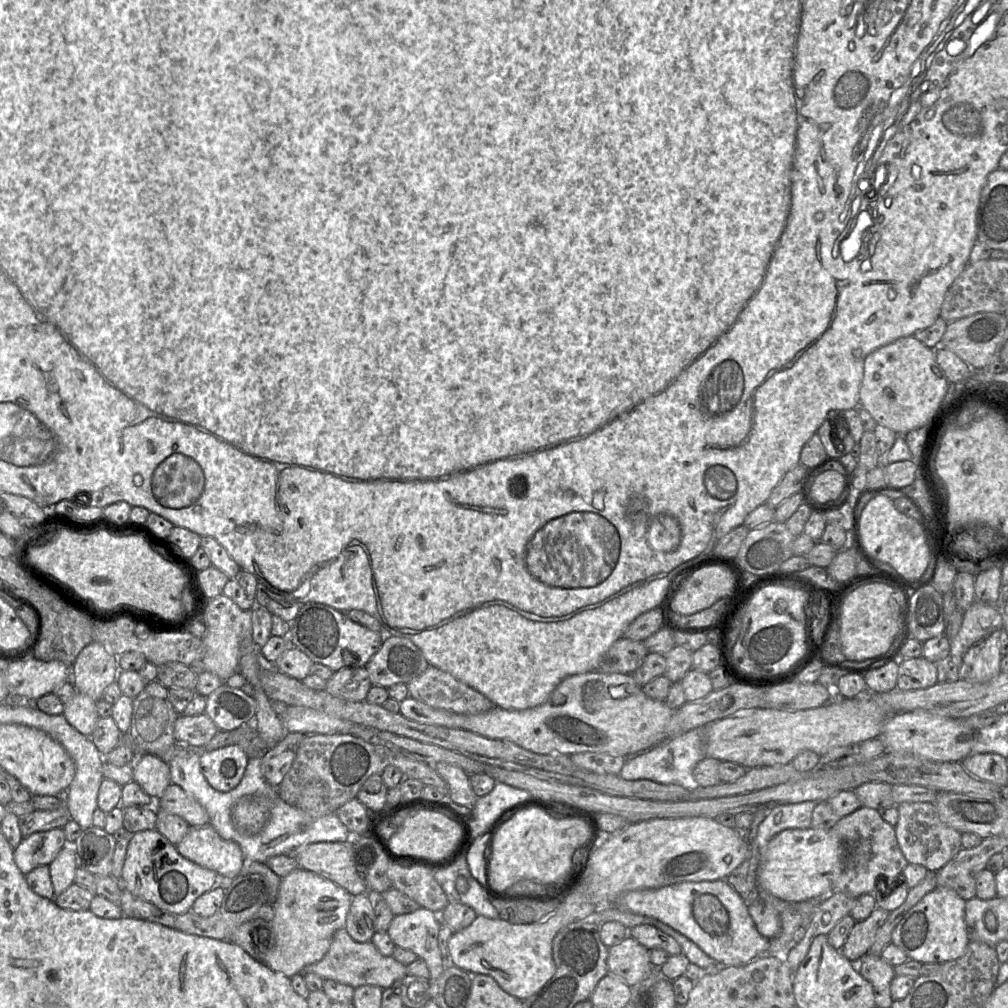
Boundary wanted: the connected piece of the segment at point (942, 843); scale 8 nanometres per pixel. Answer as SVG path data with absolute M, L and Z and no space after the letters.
M903 802L897 806L899 820L895 828L897 841L906 860L937 872L962 849L962 833L943 823L931 802Z

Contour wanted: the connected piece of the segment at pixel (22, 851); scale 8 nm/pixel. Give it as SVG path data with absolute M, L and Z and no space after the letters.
M62 827L35 832L24 837L14 849L14 861L25 876L38 866L49 865L66 845Z

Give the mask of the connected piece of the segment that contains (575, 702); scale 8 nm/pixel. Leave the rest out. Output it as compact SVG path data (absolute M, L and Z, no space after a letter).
M599 671L566 677L544 704L526 710L494 707L479 714L458 714L432 708L410 696L400 702L399 708L399 713L409 720L508 740L537 754L594 752L623 757L669 740L666 726L674 713L665 701L648 697L631 674Z

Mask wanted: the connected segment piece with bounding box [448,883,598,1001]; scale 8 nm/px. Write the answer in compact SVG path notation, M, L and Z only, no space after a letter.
M582 883L551 915L536 923L511 924L502 919L491 919L477 915L468 927L456 931L450 936L448 940L448 963L469 974L490 976L505 992L521 1001L525 1000L538 992L555 974L556 966L552 956L552 943L556 934L572 922L591 919L597 910L598 907L586 897Z

